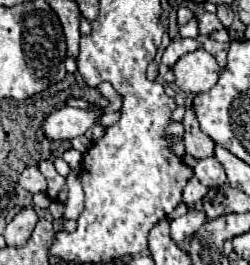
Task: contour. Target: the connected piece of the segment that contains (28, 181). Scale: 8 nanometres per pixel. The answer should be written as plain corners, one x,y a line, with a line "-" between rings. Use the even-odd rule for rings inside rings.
36,166
24,168
24,172
22,172
20,178
18,178
18,184
20,184
24,190
32,192
32,194
36,194
36,192
46,192
46,178
40,174
40,170
38,170

